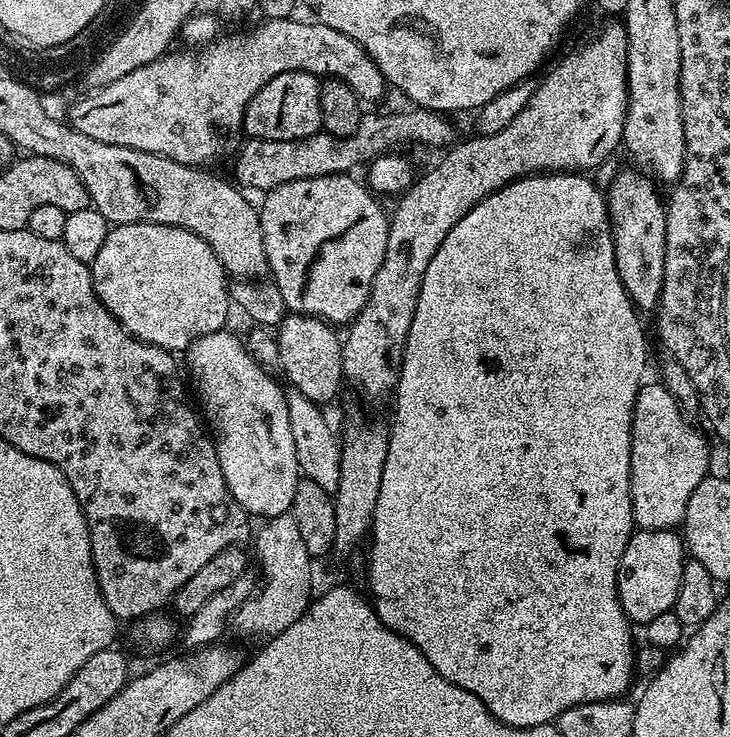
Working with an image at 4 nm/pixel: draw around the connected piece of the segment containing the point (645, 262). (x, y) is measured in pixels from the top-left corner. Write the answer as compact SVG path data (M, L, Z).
M643 170L615 173L612 185L606 188L608 219L612 221L612 237L618 276L637 309L644 314L655 313L662 294L666 270L666 200L656 187L657 181Z

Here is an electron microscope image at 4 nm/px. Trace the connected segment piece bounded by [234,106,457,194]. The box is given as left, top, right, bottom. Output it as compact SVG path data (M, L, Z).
M419 106L409 109L409 112L384 112L381 116L375 116L371 110L365 111L358 130L349 136L332 136L321 130L297 140L245 139L239 145L240 153L236 156L235 183L245 189L257 188L260 194L267 194L286 182L351 173L356 170L352 168L359 164L367 165L393 150L403 149L400 147L411 140L416 144L425 144L428 148L443 149L457 139L456 128L445 113Z

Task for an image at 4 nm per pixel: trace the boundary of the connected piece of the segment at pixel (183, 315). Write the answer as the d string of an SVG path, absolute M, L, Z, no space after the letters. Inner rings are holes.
M150 222L117 224L109 227L106 242L102 242L102 250L98 250L98 258L94 258L90 267L100 301L131 336L142 342L180 354L196 340L219 332L227 325L224 323L230 309L230 277L214 250L190 230Z

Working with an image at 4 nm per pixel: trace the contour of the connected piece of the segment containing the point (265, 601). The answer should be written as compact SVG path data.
M293 513L269 517L256 538L256 554L260 562L260 587L237 609L232 617L233 627L248 636L271 638L301 617L312 601L312 564L306 544Z

